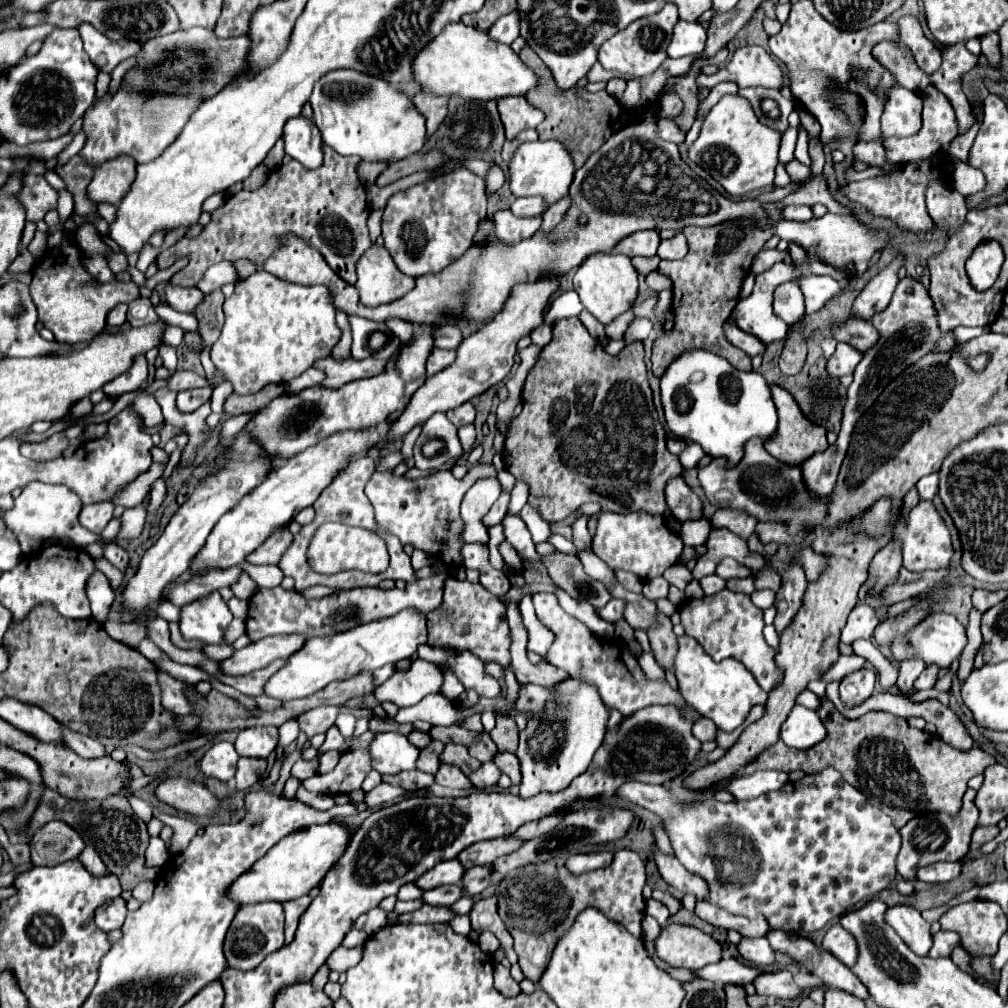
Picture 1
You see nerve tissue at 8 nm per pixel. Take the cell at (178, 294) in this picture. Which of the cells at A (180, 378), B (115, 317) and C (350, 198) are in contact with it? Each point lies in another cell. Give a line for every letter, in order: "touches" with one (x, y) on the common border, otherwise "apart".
A: apart
B: apart
C: touches (181, 286)

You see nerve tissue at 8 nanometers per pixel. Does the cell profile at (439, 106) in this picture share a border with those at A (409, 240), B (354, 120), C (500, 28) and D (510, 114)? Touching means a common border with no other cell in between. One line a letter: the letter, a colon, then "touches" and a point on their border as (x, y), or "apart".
A: apart
B: touches (420, 114)
C: apart
D: apart

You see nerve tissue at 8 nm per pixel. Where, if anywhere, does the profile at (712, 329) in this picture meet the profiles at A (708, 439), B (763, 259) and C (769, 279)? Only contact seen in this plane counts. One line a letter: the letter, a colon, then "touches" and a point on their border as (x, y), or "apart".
A: touches (711, 352)
B: touches (754, 258)
C: touches (735, 306)

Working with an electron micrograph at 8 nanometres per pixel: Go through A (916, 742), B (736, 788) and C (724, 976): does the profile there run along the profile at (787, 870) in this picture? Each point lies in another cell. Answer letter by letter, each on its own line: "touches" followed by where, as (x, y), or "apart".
A: touches (860, 791)
B: touches (763, 793)
C: apart

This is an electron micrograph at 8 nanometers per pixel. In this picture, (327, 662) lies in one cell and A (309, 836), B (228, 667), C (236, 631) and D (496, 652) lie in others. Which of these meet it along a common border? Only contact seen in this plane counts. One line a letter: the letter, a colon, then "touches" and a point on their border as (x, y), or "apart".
A: apart
B: touches (295, 651)
C: apart
D: touches (427, 629)

